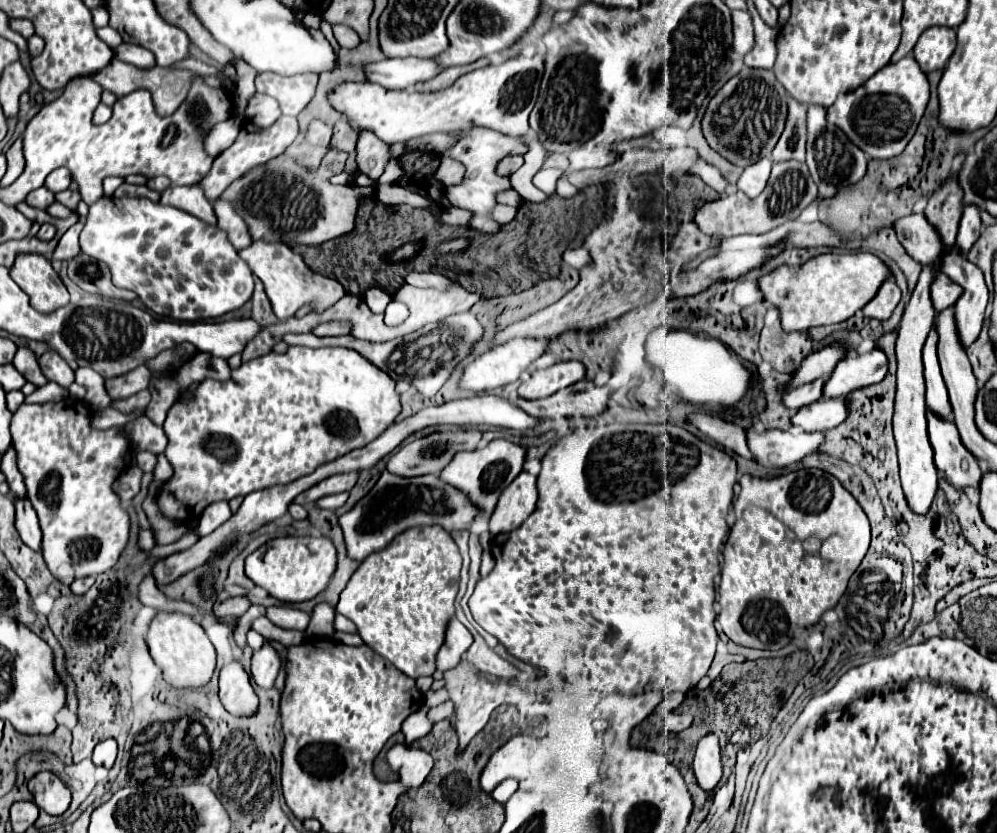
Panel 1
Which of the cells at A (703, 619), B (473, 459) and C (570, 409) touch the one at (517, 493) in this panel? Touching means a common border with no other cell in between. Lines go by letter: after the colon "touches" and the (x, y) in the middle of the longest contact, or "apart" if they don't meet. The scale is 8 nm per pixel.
A: touches (529, 515)
B: touches (502, 492)
C: apart

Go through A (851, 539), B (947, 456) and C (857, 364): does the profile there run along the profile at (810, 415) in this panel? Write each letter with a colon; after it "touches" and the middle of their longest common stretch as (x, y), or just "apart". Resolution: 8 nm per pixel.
A: apart
B: apart
C: touches (833, 397)

